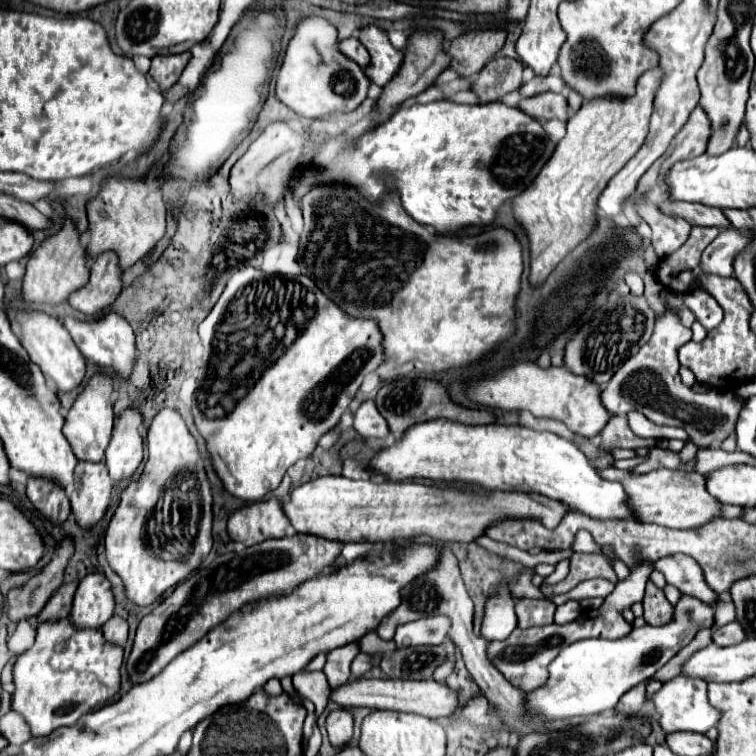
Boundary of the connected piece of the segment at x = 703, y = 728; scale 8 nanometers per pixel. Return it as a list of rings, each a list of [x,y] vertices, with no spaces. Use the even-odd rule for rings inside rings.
[[[686,676],[672,678],[670,682],[662,684],[662,688],[654,694],[652,702],[656,706],[654,718],[670,734],[672,732],[700,732],[700,734],[706,734],[720,720],[720,710],[716,710],[708,702],[706,682],[700,680],[700,678],[686,678]]]

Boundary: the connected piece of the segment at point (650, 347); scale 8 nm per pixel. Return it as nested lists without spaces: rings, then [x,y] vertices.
[[[668,310],[666,316],[656,322],[656,332],[650,342],[620,366],[612,380],[602,388],[600,398],[610,414],[628,414],[632,410],[642,412],[656,424],[684,428],[698,448],[708,448],[734,432],[734,422],[742,410],[742,404],[736,402],[732,392],[710,390],[700,394],[682,384],[678,374],[678,348],[690,342],[690,338],[692,330],[684,328],[676,312]]]

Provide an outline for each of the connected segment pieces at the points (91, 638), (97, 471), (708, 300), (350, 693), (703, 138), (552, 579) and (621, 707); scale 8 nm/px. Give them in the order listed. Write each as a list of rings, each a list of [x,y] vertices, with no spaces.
[[[70,620],[38,624],[36,642],[30,650],[22,652],[14,664],[14,694],[12,710],[16,710],[32,730],[32,736],[48,736],[60,726],[74,726],[90,710],[110,702],[120,688],[120,666],[124,650],[108,644],[102,630],[76,630]]]
[[[80,462],[76,476],[80,478],[70,494],[72,514],[82,530],[90,530],[102,520],[110,506],[112,482],[104,462]]]
[[[690,290],[684,294],[684,304],[692,310],[692,314],[696,316],[696,320],[706,328],[712,330],[716,328],[722,318],[724,318],[724,310],[720,308],[720,304],[702,290]]]
[[[380,678],[380,680],[354,680],[348,682],[340,688],[334,688],[330,698],[342,706],[342,708],[352,708],[352,706],[368,706],[376,710],[400,710],[400,712],[416,712],[428,718],[444,718],[452,714],[458,706],[456,692],[448,688],[446,684],[434,682],[434,680],[390,680],[390,678]]]
[[[696,106],[692,110],[688,122],[684,124],[684,128],[676,134],[676,144],[670,152],[670,158],[664,162],[662,172],[666,172],[676,160],[694,158],[694,156],[704,154],[710,134],[712,134],[712,130],[708,124],[708,114],[704,114],[704,110],[700,106]]]
[[[564,560],[564,562],[556,564],[556,570],[554,570],[554,572],[552,572],[548,578],[544,578],[542,586],[550,586],[550,584],[556,584],[556,582],[564,580],[564,578],[566,578],[566,574],[568,574],[568,560]]]
[[[648,680],[640,682],[640,684],[634,686],[632,690],[628,690],[628,692],[620,698],[620,702],[618,702],[618,706],[616,706],[616,712],[628,714],[628,716],[638,714],[640,708],[642,708],[642,704],[644,704],[644,700],[646,700],[646,684],[648,684]]]

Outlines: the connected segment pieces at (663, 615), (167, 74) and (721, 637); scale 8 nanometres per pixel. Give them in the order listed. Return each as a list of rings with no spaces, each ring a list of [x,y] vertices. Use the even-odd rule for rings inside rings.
[[[648,582],[646,586],[646,596],[642,604],[644,604],[644,618],[652,626],[664,626],[674,616],[674,606],[666,600],[664,592],[658,590],[652,582]]]
[[[190,52],[182,54],[168,54],[168,56],[154,56],[152,66],[150,66],[150,76],[158,82],[160,90],[168,90],[174,86],[186,68],[190,60]]]
[[[730,622],[718,630],[714,630],[712,634],[712,642],[718,646],[732,646],[732,644],[740,644],[746,638],[742,626],[738,622]]]

